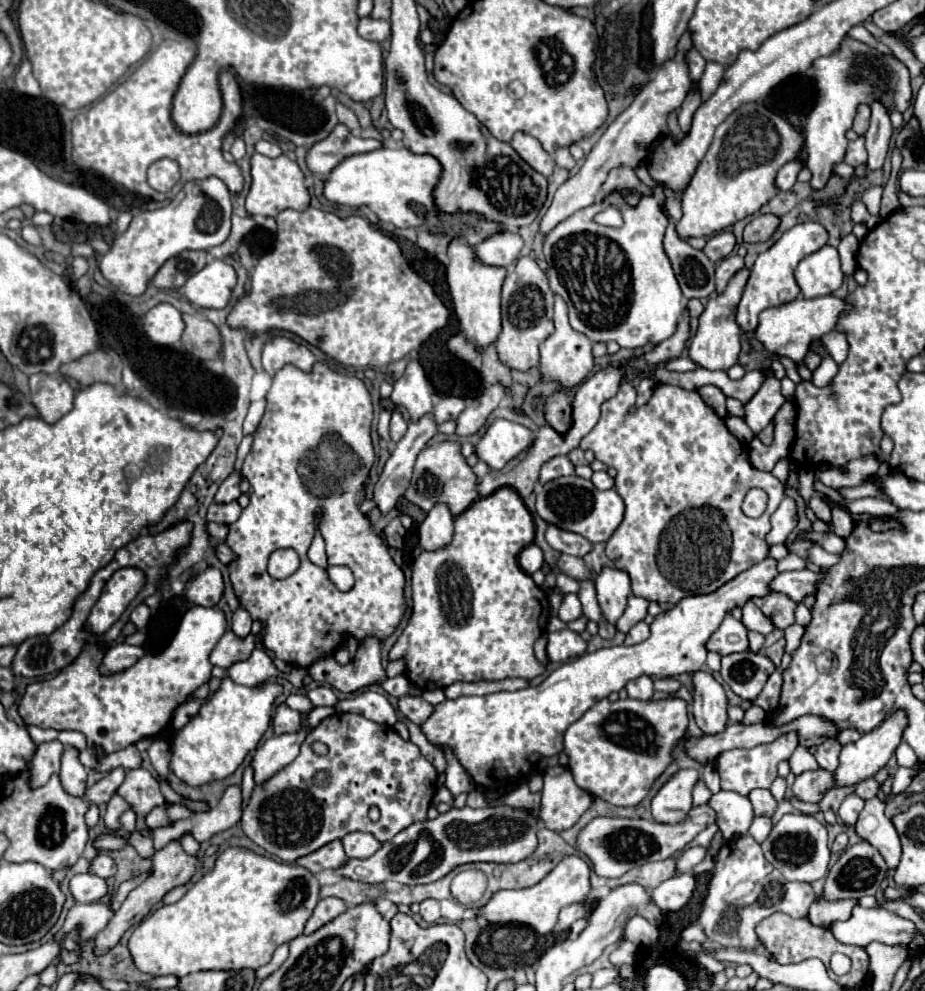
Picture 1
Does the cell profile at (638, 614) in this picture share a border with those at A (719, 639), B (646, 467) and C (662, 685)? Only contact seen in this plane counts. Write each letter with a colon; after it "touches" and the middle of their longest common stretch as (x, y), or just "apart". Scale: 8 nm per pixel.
A: apart
B: touches (640, 596)
C: apart

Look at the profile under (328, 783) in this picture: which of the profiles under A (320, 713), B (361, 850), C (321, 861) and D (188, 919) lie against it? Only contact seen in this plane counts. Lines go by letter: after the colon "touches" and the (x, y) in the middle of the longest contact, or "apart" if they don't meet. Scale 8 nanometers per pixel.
A: touches (325, 718)
B: touches (365, 832)
C: touches (317, 849)
D: touches (287, 862)

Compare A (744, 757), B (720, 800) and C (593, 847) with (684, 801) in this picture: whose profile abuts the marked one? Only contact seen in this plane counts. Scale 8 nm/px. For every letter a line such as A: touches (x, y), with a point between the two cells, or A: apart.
A: apart
B: apart
C: touches (672, 822)

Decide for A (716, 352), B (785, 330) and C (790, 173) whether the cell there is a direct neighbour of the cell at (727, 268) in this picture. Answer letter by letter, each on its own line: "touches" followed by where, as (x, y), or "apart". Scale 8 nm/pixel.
A: touches (729, 279)
B: apart
C: apart

